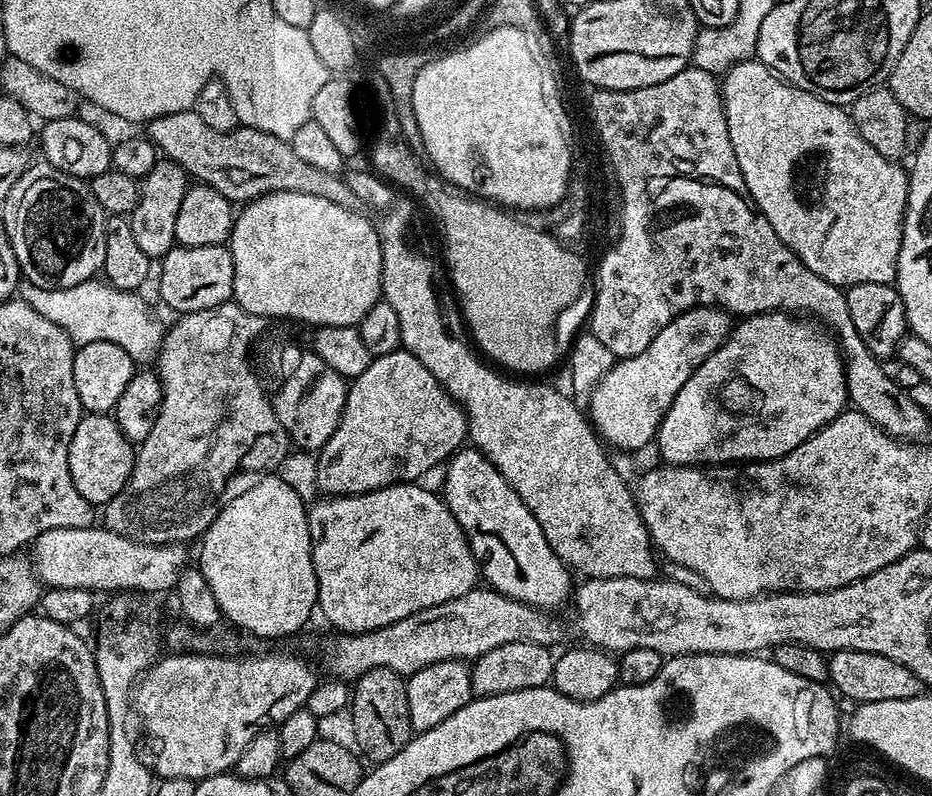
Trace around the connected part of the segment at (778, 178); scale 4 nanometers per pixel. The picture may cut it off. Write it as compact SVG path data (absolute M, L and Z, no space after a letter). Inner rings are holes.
M759 59L734 64L722 76L722 95L730 142L738 158L746 190L778 238L818 278L845 290L853 284L892 284L902 246L909 173L887 160L858 134L856 123L841 105L820 100L780 79ZM804 168L804 188L796 184Z

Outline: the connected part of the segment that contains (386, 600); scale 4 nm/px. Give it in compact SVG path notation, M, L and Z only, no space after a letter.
M416 482L407 484L384 484L380 488L373 487L350 496L333 496L331 498L320 498L316 505L308 508L308 525L315 537L312 545L312 561L316 571L316 581L318 582L318 601L319 611L324 611L324 616L332 624L348 624L344 626L379 626L382 624L392 624L396 620L406 618L415 612L426 610L430 606L438 606L447 600L461 596L469 592L470 589L477 587L478 584L478 561L474 553L470 550L466 534L462 530L460 523L450 514L443 499L436 496L428 488L419 488L421 485Z

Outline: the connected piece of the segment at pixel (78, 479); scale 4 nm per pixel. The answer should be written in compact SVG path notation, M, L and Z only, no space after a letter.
M90 412L81 415L78 430L74 430L74 438L70 438L68 461L70 462L70 478L74 478L74 486L78 494L82 494L82 498L86 498L93 506L103 506L114 499L126 486L136 461L136 448L132 441L126 438L126 434L122 434L115 415Z

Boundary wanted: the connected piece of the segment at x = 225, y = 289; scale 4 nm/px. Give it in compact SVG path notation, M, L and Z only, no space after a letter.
M223 244L214 246L173 246L162 259L160 265L160 300L176 314L210 310L219 304L232 300L234 286L234 264L232 253Z

